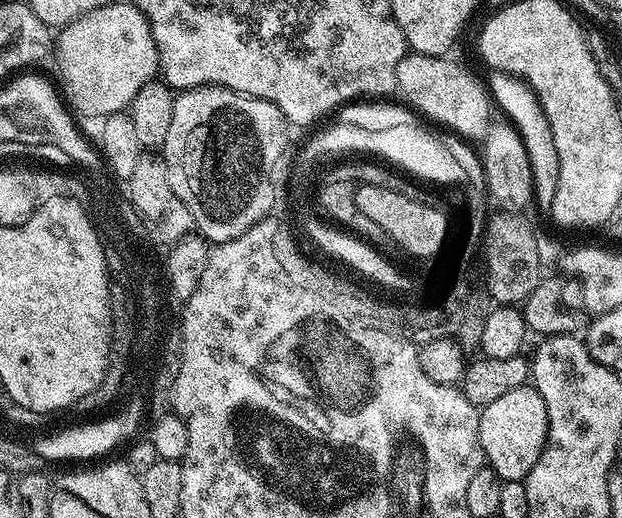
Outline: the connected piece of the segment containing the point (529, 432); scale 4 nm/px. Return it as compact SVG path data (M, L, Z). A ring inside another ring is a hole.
M526 384L484 406L480 415L479 436L488 469L494 470L502 482L524 482L531 468L535 468L549 434L543 396L539 396L539 392L531 384Z

